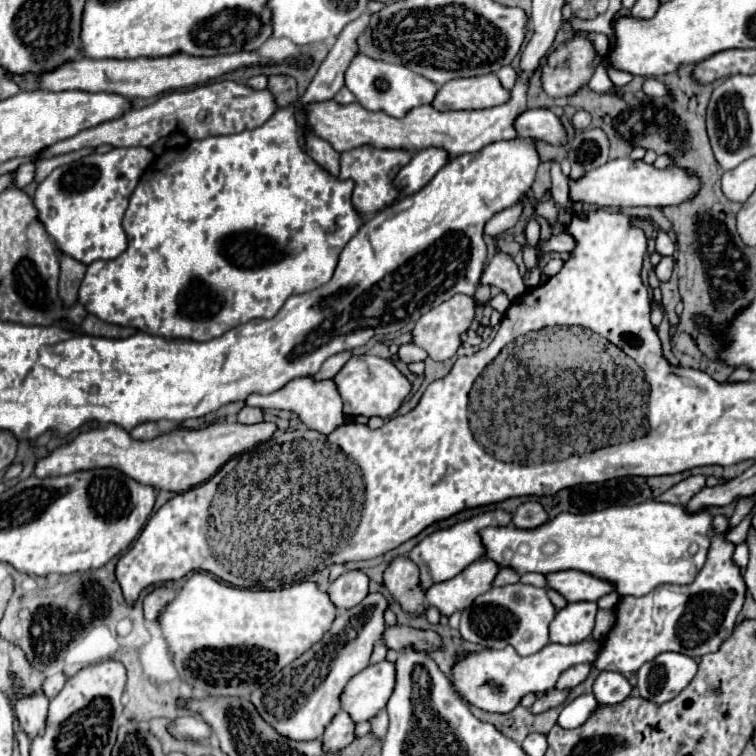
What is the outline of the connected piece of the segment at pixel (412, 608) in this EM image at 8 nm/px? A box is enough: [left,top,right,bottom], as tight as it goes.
[385,558,425,616]

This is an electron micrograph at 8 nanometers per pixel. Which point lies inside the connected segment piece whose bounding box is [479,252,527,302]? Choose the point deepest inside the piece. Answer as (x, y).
(501, 272)

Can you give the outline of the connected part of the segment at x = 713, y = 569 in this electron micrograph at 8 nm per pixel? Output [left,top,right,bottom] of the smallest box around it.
[593,532,747,678]

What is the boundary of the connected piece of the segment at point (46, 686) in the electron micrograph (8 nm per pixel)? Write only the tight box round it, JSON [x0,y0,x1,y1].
[43,672,65,700]

